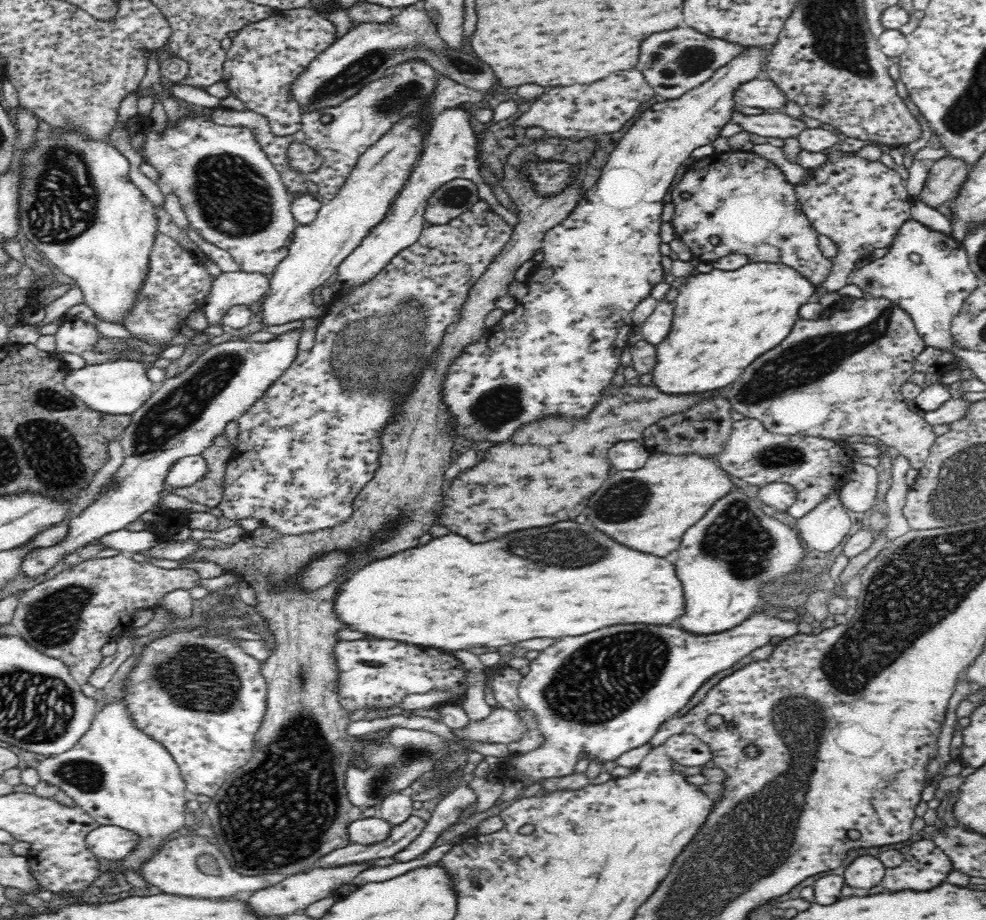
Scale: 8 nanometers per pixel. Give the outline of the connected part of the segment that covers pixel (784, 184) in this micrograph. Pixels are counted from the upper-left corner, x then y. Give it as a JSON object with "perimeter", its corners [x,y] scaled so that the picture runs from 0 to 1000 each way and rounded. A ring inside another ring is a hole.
{"perimeter":[[[752,162],[738,165],[725,165],[722,170],[714,170],[702,176],[688,198],[680,204],[684,220],[684,237],[681,243],[687,259],[695,263],[701,275],[710,285],[722,286],[728,280],[751,276],[757,278],[759,285],[793,287],[813,299],[825,311],[829,312],[844,298],[847,283],[838,280],[832,272],[830,257],[832,253],[825,247],[814,226],[805,201],[799,196],[797,188],[783,173],[776,172],[767,165],[754,165]],[[698,209],[700,215],[692,215],[690,211]],[[726,257],[728,265],[720,263]]]}

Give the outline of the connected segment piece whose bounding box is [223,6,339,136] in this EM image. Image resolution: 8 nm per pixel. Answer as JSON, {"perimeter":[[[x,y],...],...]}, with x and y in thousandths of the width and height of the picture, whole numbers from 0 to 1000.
{"perimeter":[[[314,7],[283,12],[280,17],[252,26],[235,38],[235,50],[226,70],[226,87],[249,118],[274,130],[281,148],[296,148],[304,141],[306,125],[304,111],[297,104],[299,89],[343,42],[343,29]]]}

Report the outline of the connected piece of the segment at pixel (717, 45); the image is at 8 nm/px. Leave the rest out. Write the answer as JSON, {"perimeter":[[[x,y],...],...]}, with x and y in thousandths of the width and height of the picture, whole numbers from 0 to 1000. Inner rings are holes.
{"perimeter":[[[692,28],[680,35],[665,35],[657,39],[651,46],[645,76],[649,76],[665,103],[675,109],[686,109],[722,85],[722,79],[727,74],[734,72],[755,52],[732,43],[720,42],[719,39]]]}

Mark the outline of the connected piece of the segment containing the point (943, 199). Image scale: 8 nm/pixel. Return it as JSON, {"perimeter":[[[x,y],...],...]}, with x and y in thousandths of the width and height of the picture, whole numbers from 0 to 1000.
{"perimeter":[[[953,172],[944,180],[931,217],[947,226],[961,222],[971,212],[984,184],[984,177],[978,173]]]}

